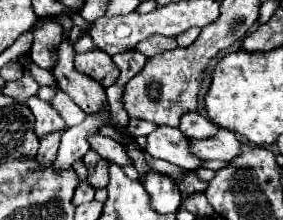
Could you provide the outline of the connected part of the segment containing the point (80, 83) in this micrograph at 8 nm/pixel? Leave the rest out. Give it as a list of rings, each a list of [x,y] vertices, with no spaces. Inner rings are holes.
[[[63,39],[57,51],[57,65],[53,69],[53,75],[57,77],[61,89],[71,95],[71,99],[85,111],[85,113],[99,113],[109,111],[107,93],[105,89],[95,83],[91,77],[75,71],[73,67],[73,45],[69,39]]]

